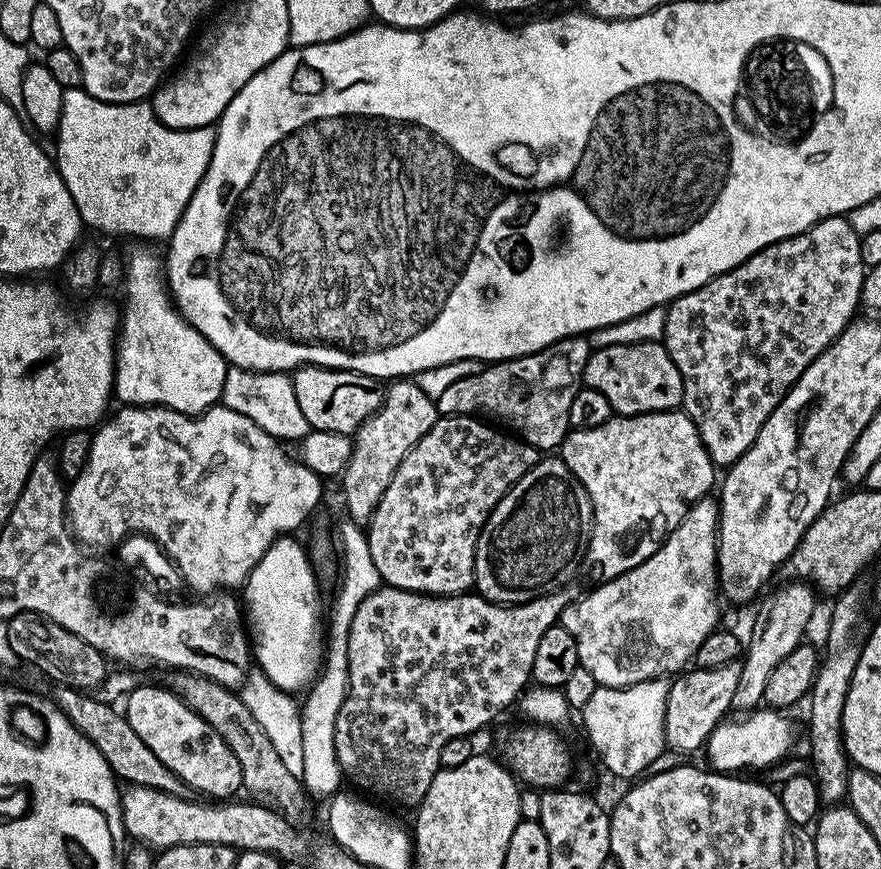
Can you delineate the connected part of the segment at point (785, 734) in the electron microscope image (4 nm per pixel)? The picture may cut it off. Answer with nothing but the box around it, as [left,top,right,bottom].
[706,706,792,774]

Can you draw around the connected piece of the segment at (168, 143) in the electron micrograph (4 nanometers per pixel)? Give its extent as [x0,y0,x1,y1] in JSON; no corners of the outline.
[54,88,216,240]

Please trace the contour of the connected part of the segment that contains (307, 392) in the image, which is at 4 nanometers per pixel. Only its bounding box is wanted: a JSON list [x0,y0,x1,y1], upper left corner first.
[291,364,385,433]

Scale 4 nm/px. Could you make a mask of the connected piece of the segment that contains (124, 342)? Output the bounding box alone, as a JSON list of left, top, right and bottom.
[114,248,229,416]

